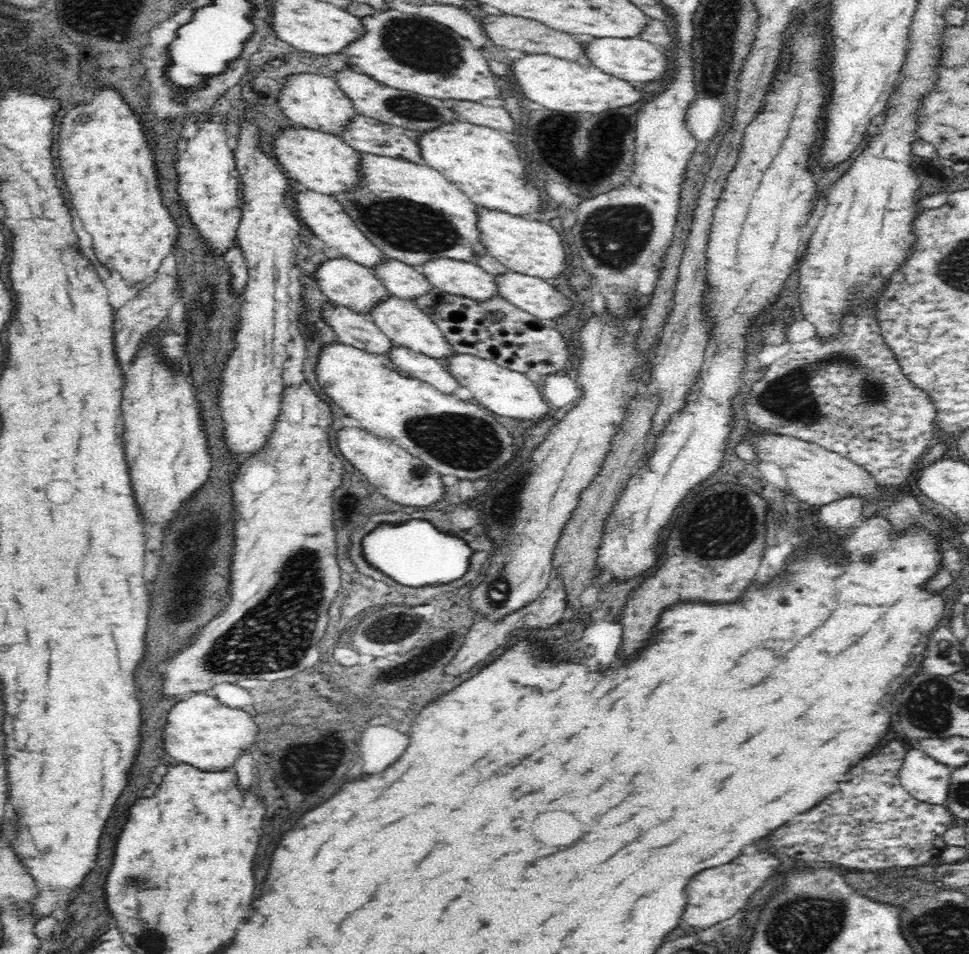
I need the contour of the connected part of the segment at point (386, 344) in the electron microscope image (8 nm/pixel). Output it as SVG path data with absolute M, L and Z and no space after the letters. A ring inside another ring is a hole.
M322 305L321 315L333 329L337 342L380 355L390 354L393 344L368 314L358 314L344 306Z

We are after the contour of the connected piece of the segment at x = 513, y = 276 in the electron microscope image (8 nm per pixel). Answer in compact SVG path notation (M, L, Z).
M507 271L496 282L502 298L538 319L556 322L576 308L568 296L540 278Z

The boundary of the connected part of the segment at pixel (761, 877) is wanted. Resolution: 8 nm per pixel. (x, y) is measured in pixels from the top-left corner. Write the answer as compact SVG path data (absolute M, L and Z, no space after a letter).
M754 852L754 854L742 854L734 858L730 864L722 864L710 870L702 870L692 878L692 884L688 884L688 904L682 914L684 922L690 926L706 928L712 924L718 924L722 920L728 920L734 916L740 908L746 906L746 900L762 888L762 884L778 870L780 860L768 852Z

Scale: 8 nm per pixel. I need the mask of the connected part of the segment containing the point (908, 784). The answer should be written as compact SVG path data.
M910 748L898 776L901 785L920 803L946 806L951 772L919 749Z

